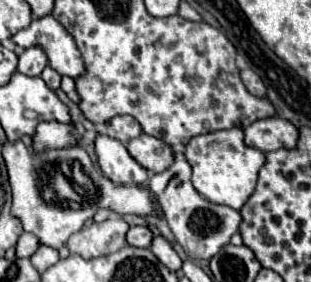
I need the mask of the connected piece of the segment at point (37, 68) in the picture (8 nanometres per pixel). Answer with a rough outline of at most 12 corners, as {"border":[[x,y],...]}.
{"border":[[39,46],[19,56],[19,72],[39,76],[47,66],[47,54]]}

